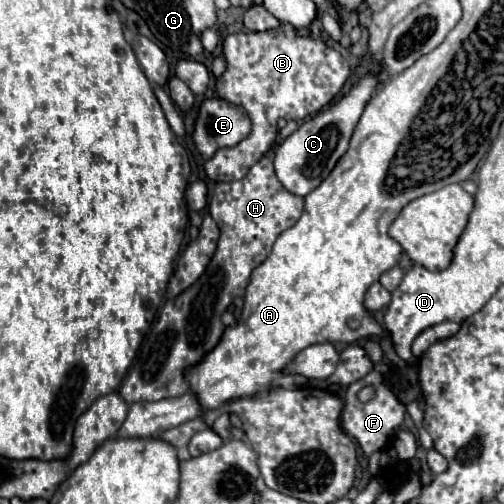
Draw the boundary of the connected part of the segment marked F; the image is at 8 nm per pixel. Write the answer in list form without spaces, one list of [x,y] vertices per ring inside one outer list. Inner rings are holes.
[[[370,371],[364,379],[352,383],[346,391],[346,405],[344,405],[344,411],[342,411],[342,427],[348,435],[356,437],[362,451],[366,455],[374,453],[374,451],[382,451],[390,445],[396,429],[400,427],[400,423],[404,421],[404,413],[406,413],[406,407],[392,395],[392,391],[384,385],[382,381],[382,375],[378,371]],[[362,387],[372,387],[374,389],[374,397],[368,401],[368,403],[360,403],[358,401],[358,391]]]

